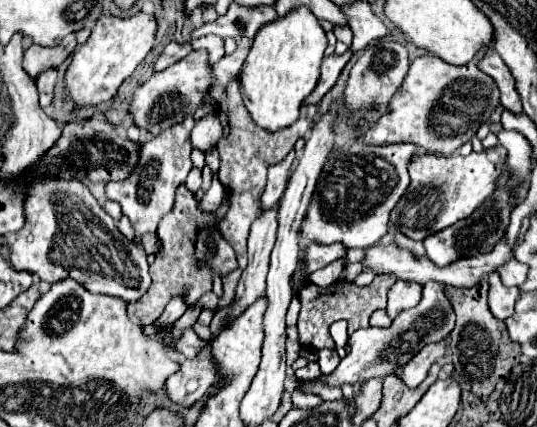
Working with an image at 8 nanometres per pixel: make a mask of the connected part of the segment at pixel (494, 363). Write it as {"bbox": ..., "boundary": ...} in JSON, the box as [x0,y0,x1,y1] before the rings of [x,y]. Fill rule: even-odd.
{"bbox":[447,281,519,401],"boundary":[[[481,281],[477,287],[469,289],[447,287],[447,297],[451,297],[451,305],[457,315],[457,325],[449,341],[453,351],[453,365],[455,371],[471,385],[471,391],[483,401],[487,401],[497,381],[507,381],[511,367],[519,361],[519,345],[509,341],[505,325],[487,309],[487,289],[487,281]]]}

